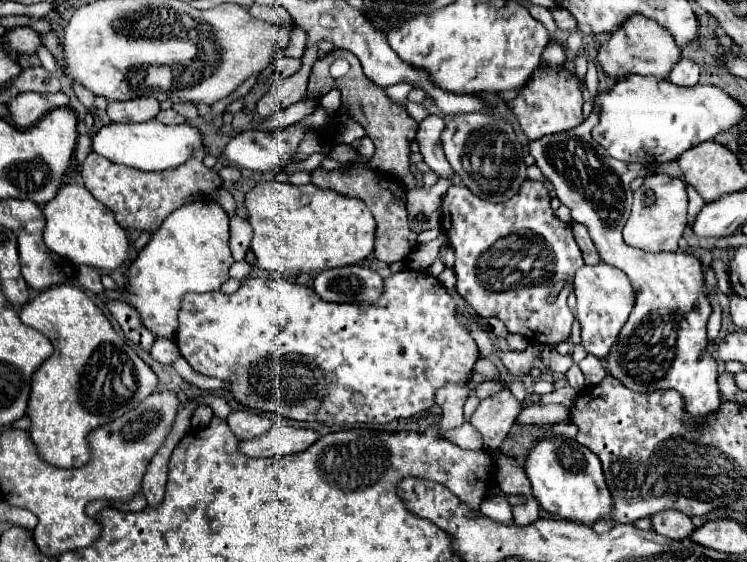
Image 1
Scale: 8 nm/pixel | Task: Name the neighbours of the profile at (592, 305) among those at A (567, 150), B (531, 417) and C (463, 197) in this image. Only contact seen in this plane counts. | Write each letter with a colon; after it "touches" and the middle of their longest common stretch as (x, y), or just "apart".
A: touches (633, 301)
B: apart
C: touches (577, 269)

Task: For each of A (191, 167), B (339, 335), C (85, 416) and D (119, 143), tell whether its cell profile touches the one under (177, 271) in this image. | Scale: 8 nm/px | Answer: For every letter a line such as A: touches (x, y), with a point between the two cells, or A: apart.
A: touches (168, 216)
B: touches (180, 306)
C: apart
D: apart

